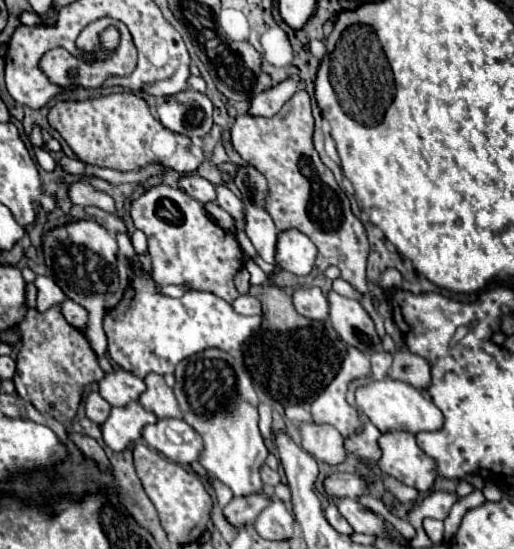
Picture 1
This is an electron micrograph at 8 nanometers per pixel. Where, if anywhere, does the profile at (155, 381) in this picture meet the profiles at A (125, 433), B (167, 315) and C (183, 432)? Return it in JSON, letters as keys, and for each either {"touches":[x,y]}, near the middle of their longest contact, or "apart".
{"A":{"touches":[147,409]},"B":{"touches":[157,373]},"C":{"touches":[170,417]}}

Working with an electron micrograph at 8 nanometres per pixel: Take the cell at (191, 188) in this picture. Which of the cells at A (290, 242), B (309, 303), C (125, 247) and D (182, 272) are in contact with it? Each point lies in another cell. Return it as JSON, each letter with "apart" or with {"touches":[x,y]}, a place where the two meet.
{"A":"apart","B":"apart","C":"apart","D":{"touches":[191,196]}}

